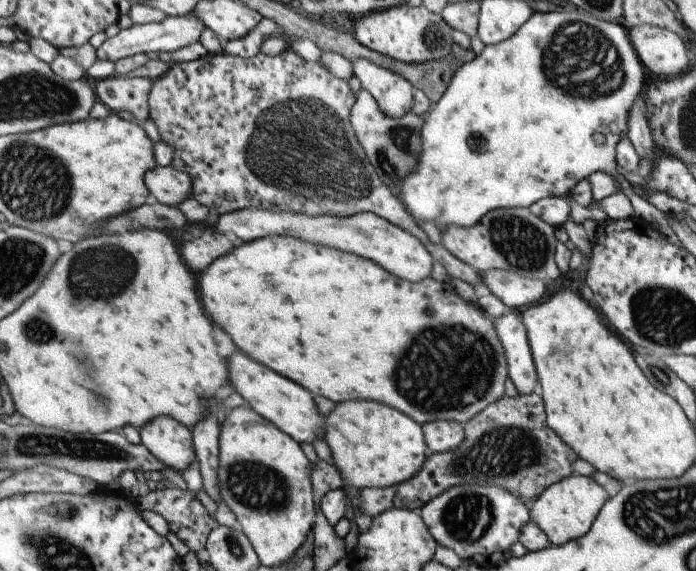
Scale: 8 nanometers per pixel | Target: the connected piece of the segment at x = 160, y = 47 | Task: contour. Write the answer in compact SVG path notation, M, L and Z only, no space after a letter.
M195 14L182 16L169 16L155 23L133 25L125 30L119 30L112 38L107 38L99 48L95 50L95 60L107 60L115 63L117 60L145 52L175 52L179 48L185 48L195 42L204 30L204 25Z

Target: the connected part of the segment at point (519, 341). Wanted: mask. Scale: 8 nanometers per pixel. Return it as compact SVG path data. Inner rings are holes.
M518 311L493 319L497 340L503 348L507 376L518 394L537 392L537 376Z

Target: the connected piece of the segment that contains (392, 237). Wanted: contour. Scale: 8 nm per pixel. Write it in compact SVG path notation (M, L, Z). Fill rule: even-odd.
M243 208L229 214L217 216L213 226L220 234L233 232L243 242L250 242L263 236L289 236L315 245L327 246L344 251L365 260L371 260L379 268L411 284L429 278L433 258L425 244L415 236L371 212L361 212L349 217L317 216L309 217L304 213L272 212L259 208Z

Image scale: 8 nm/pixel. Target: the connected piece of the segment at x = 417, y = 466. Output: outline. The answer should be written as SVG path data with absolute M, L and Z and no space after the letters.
M365 400L341 402L325 417L323 438L342 481L342 488L385 488L405 482L421 470L430 453L425 446L421 425L401 412Z

